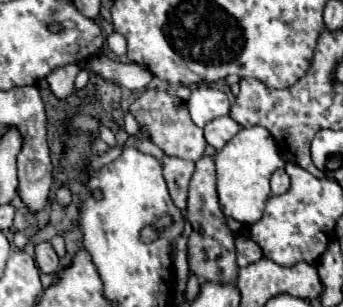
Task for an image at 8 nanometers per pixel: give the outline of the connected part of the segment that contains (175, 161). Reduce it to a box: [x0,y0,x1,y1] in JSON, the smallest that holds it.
[126,138,194,212]

